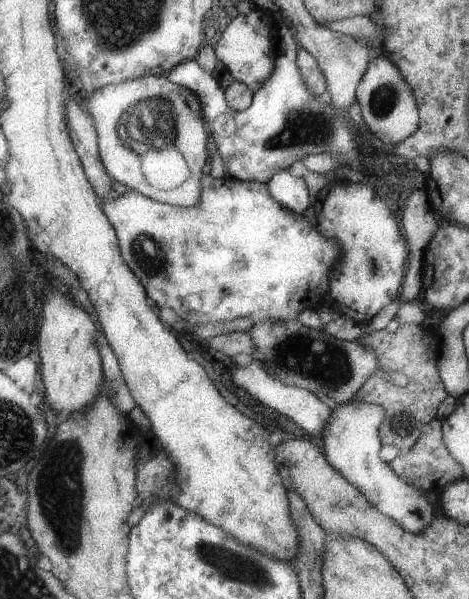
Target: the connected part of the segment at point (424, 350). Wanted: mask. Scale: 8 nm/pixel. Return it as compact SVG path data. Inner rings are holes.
M399 324L394 332L388 333L384 329L373 331L369 335L363 334L357 339L369 347L377 357L380 366L375 375L371 375L355 391L352 396L358 401L381 405L386 412L386 418L378 428L382 444L401 448L411 448L419 440L423 428L435 416L439 402L448 394L443 390L437 367L437 360L441 352L442 340L435 328L423 325ZM393 371L406 376L403 387L391 384L386 378L386 372Z

